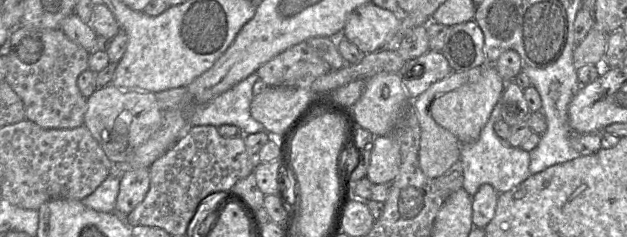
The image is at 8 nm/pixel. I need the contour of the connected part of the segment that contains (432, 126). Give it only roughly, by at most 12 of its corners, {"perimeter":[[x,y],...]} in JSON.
{"perimeter":[[482,67],[452,71],[413,100],[419,166],[429,178],[460,160],[461,143],[430,114],[437,97],[477,82]]}

